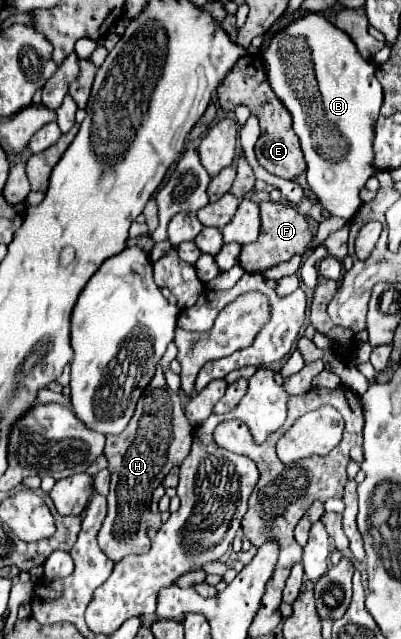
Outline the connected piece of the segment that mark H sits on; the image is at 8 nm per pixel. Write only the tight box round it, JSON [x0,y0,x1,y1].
[98,367,192,561]

